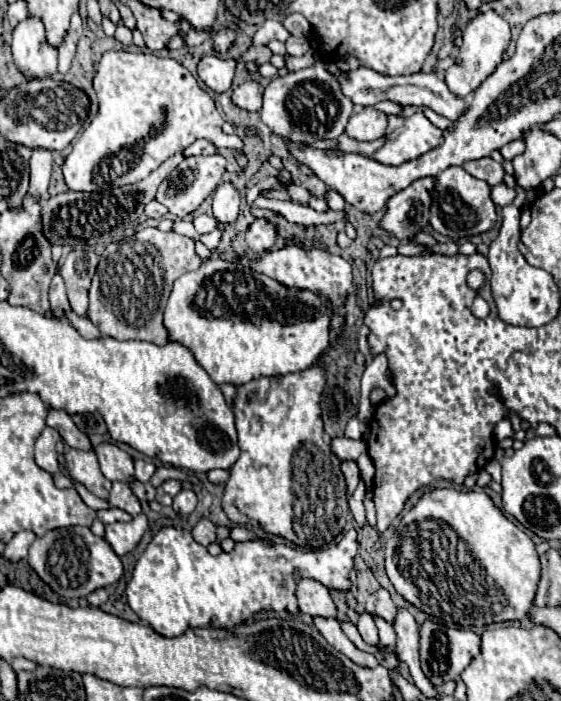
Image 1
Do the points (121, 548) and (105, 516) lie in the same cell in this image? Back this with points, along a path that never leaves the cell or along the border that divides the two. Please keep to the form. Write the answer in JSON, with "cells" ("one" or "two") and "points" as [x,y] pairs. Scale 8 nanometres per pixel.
{"cells":"two","points":[[105,525],[113,524],[116,522],[129,522],[130,520],[132,520],[132,516]]}

